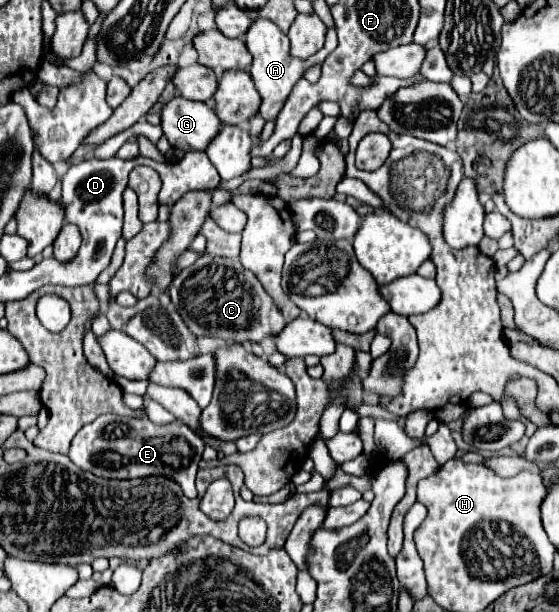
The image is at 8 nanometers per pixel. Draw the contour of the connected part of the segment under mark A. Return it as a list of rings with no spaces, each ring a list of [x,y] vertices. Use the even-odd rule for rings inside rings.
[[[258,18],[256,22],[252,22],[252,26],[250,26],[248,34],[246,34],[246,46],[248,46],[248,52],[254,56],[252,66],[250,66],[250,74],[252,74],[252,80],[256,84],[256,90],[262,96],[260,114],[264,116],[266,122],[270,122],[280,112],[280,106],[284,104],[284,98],[288,98],[288,94],[292,90],[292,84],[298,78],[304,76],[304,72],[310,68],[310,64],[316,64],[318,60],[326,59],[328,54],[338,46],[338,36],[335,30],[328,29],[324,48],[318,50],[314,56],[310,56],[306,60],[300,60],[300,58],[294,58],[290,54],[290,40],[288,40],[288,36],[282,34],[276,24],[272,24],[272,22],[264,20],[264,18]]]

